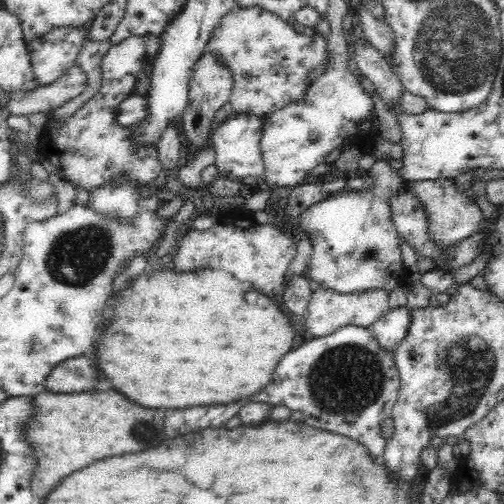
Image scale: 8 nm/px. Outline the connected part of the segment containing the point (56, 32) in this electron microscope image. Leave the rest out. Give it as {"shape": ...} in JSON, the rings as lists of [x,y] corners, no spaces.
{"shape":[[[85,25],[58,27],[27,42],[30,63],[39,87],[49,86],[69,72],[86,42],[87,32]]]}

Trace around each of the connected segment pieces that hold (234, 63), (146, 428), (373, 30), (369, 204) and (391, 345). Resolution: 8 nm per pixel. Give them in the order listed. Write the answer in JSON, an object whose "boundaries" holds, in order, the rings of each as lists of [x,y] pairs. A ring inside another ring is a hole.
{"boundaries":[[[[236,6],[222,16],[218,26],[210,35],[207,50],[232,73],[234,84],[229,102],[234,114],[266,118],[274,115],[274,112],[283,110],[291,103],[301,100],[312,84],[308,82],[310,72],[318,66],[322,66],[322,64],[312,64],[312,62],[316,62],[316,52],[324,54],[324,50],[326,50],[325,36],[316,35],[316,38],[318,48],[304,48],[310,44],[310,38],[307,35],[298,33],[293,26],[282,20],[282,17],[262,10],[260,7],[240,8]]],[[[106,386],[72,394],[50,391],[36,394],[32,400],[32,416],[22,430],[24,441],[36,457],[36,468],[30,478],[33,495],[44,500],[62,482],[62,478],[102,458],[156,448],[166,440],[162,418],[164,410],[142,408],[116,389]]],[[[363,4],[358,8],[357,13],[366,41],[389,59],[395,47],[392,29],[384,21],[372,16],[370,10]]],[[[376,159],[374,167],[372,168],[372,177],[370,178],[366,188],[362,191],[349,190],[348,188],[344,190],[340,190],[340,192],[336,192],[332,195],[325,195],[324,199],[316,204],[313,204],[310,209],[307,209],[298,220],[290,220],[294,223],[294,232],[298,232],[299,236],[301,236],[301,232],[304,231],[306,235],[308,235],[308,239],[310,239],[310,243],[312,243],[312,256],[310,256],[310,262],[306,266],[305,275],[308,280],[313,284],[314,287],[324,287],[326,289],[330,289],[332,291],[336,291],[342,294],[350,294],[355,292],[364,292],[368,289],[377,289],[382,288],[386,289],[386,292],[390,294],[390,292],[394,289],[394,287],[398,284],[400,286],[404,286],[407,281],[406,274],[407,271],[404,269],[402,265],[404,261],[402,260],[402,253],[398,248],[398,242],[403,241],[401,236],[398,236],[396,229],[394,228],[392,222],[392,213],[390,213],[390,206],[387,203],[387,196],[394,192],[396,189],[399,189],[402,185],[407,184],[403,178],[396,174],[395,165],[393,165],[390,161],[384,159]]],[[[407,305],[391,308],[371,326],[380,347],[385,352],[394,352],[401,340],[404,340],[410,328],[410,309]]]]}

